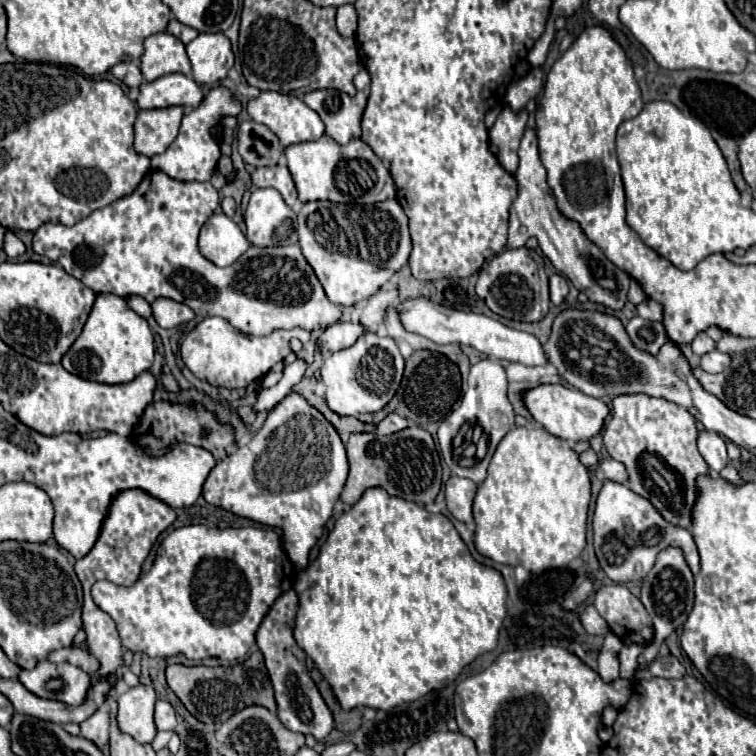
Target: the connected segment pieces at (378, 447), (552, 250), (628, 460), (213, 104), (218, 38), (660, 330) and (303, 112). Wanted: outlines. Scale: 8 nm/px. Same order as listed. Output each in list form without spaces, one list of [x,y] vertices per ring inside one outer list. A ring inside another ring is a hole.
[[[407,427],[389,437],[377,433],[353,433],[345,445],[349,459],[349,477],[339,495],[345,505],[355,505],[365,489],[381,487],[393,497],[429,505],[441,489],[441,459],[429,431]]]
[[[525,129],[525,135],[521,139],[519,147],[519,167],[515,171],[515,179],[519,183],[519,195],[511,205],[511,217],[509,217],[509,239],[507,247],[525,247],[525,241],[529,237],[539,239],[539,247],[543,255],[553,263],[553,267],[565,275],[573,287],[579,293],[585,293],[591,303],[609,307],[613,311],[621,311],[627,303],[627,291],[631,277],[623,269],[617,269],[603,253],[597,249],[581,231],[577,221],[571,221],[563,217],[557,209],[553,191],[547,185],[547,173],[539,159],[539,147],[537,147],[537,133],[535,129]]]
[[[645,393],[635,395],[617,395],[611,401],[611,417],[605,423],[603,445],[607,453],[621,461],[627,469],[627,487],[645,497],[673,527],[691,529],[693,527],[693,505],[697,503],[697,477],[709,475],[709,467],[697,449],[697,421],[689,413],[689,409],[681,409],[681,405],[673,405],[661,397],[649,397]]]
[[[225,87],[211,89],[205,95],[203,103],[197,109],[189,111],[183,117],[179,135],[167,147],[167,151],[161,153],[161,155],[155,155],[151,159],[151,169],[159,169],[159,171],[167,173],[169,177],[181,179],[181,181],[209,181],[209,177],[211,177],[211,173],[217,167],[217,161],[221,157],[221,153],[219,153],[219,141],[209,135],[209,129],[215,123],[219,123],[219,119],[223,115],[237,115],[239,111],[241,111],[241,105],[231,97],[231,93]]]
[[[201,33],[187,45],[187,55],[193,65],[193,79],[199,85],[215,85],[227,79],[233,67],[231,43],[223,33]]]
[[[639,315],[633,317],[625,325],[625,331],[637,349],[641,349],[643,353],[649,353],[653,357],[659,353],[661,345],[665,345],[669,341],[663,323],[653,323]]]
[[[261,91],[259,97],[247,103],[247,111],[253,121],[267,125],[279,137],[283,147],[293,143],[303,143],[303,141],[317,141],[325,133],[325,125],[321,117],[295,95],[283,95],[277,91]]]

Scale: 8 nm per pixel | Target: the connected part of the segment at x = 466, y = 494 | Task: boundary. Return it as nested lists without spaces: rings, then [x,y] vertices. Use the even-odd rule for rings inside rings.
[[[451,475],[449,481],[445,483],[445,499],[447,499],[447,509],[451,515],[467,525],[473,523],[471,515],[471,505],[475,497],[477,485],[471,479],[463,479],[457,475]]]

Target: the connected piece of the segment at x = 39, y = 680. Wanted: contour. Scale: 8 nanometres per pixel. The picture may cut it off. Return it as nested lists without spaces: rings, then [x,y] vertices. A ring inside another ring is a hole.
[[[39,661],[35,665],[35,669],[29,669],[29,671],[23,669],[19,673],[19,681],[25,685],[27,691],[31,691],[37,697],[57,699],[57,701],[63,701],[67,705],[81,705],[83,699],[85,699],[87,687],[89,687],[89,675],[81,667],[75,667],[71,663],[55,665],[55,663],[49,663],[49,661]]]

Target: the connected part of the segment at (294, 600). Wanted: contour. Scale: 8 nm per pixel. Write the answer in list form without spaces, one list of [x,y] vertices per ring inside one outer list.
[[[291,589],[283,593],[265,615],[263,623],[257,629],[257,645],[265,657],[265,665],[269,671],[269,679],[275,689],[275,701],[277,701],[277,715],[279,721],[295,733],[313,735],[317,741],[325,739],[333,729],[333,715],[329,707],[325,705],[323,697],[319,695],[313,679],[307,673],[305,665],[305,651],[295,643],[293,639],[293,627],[295,627],[295,613],[299,607],[299,597]]]

